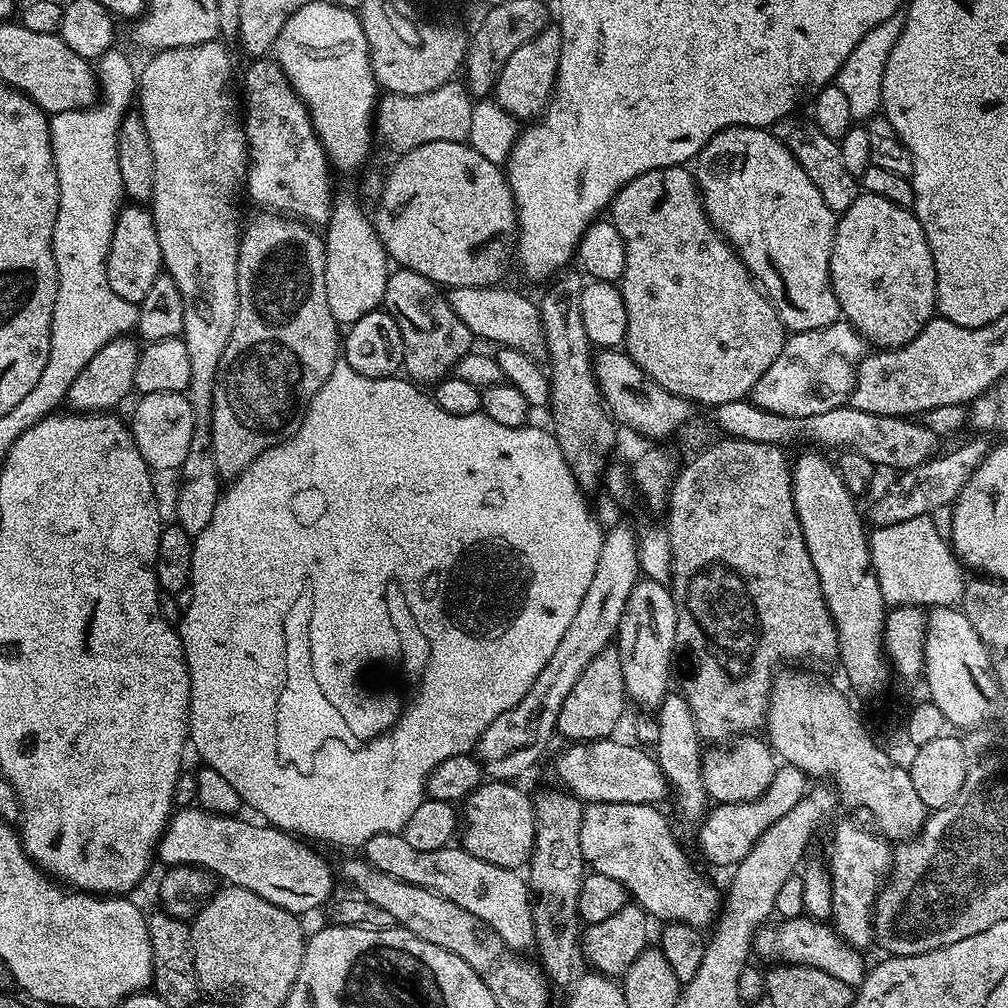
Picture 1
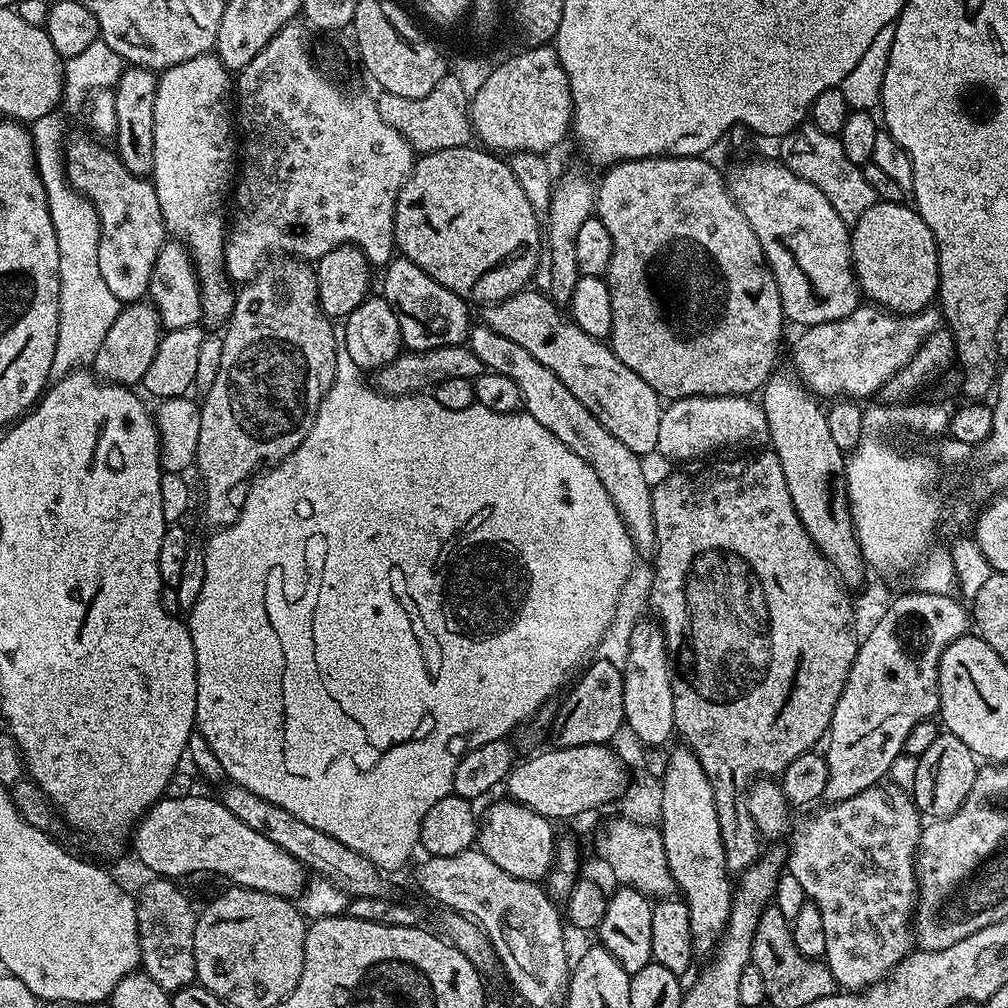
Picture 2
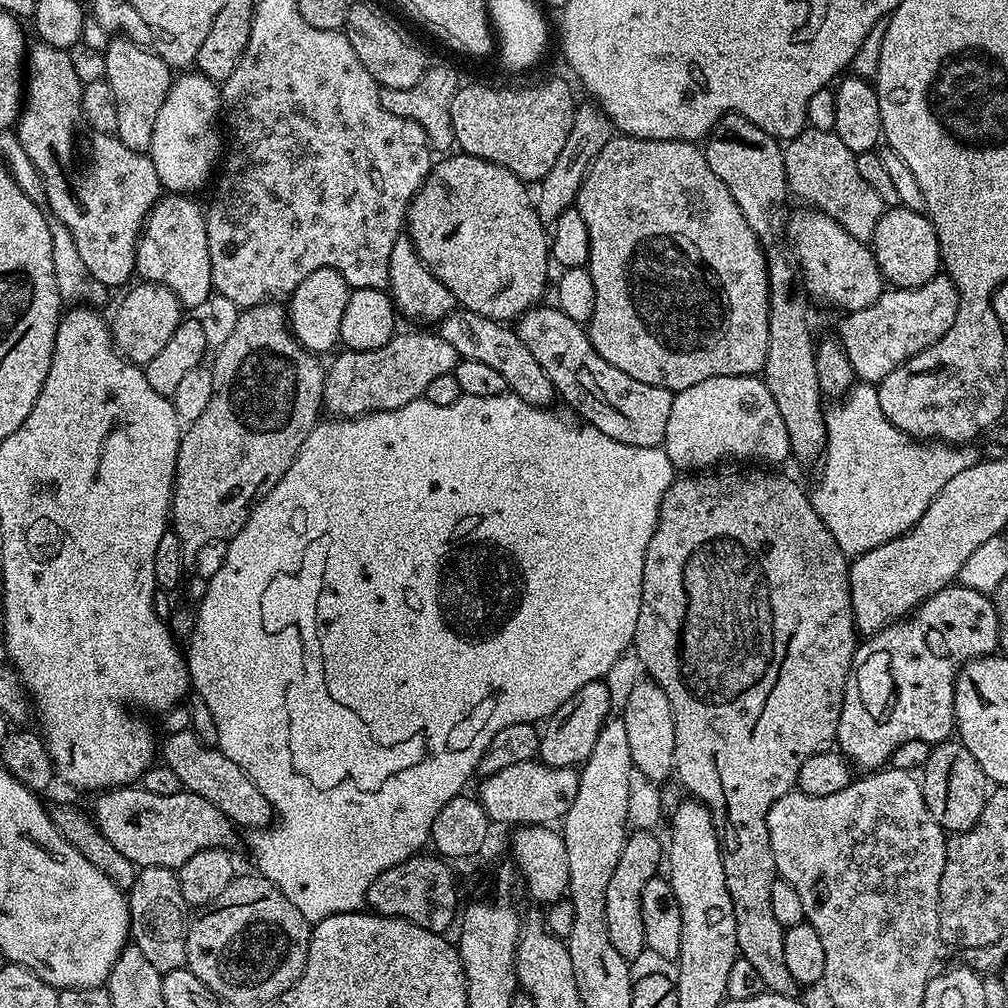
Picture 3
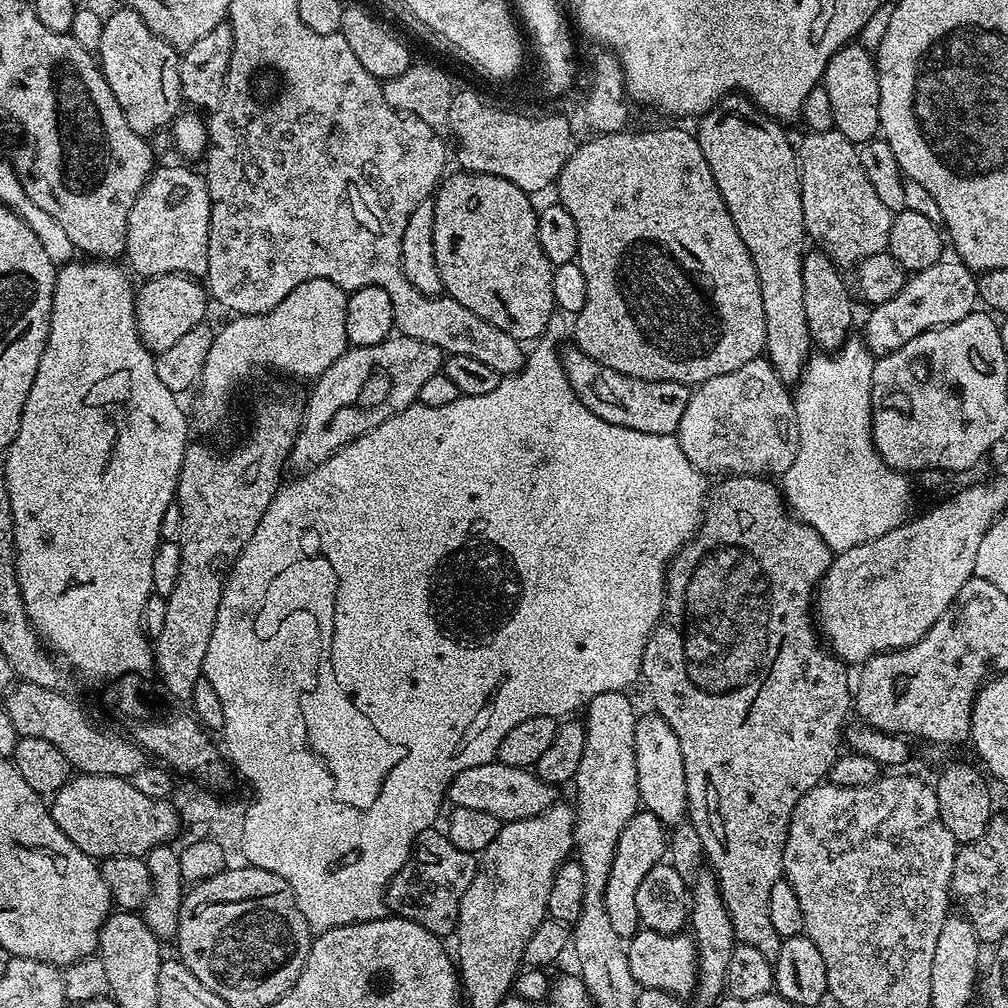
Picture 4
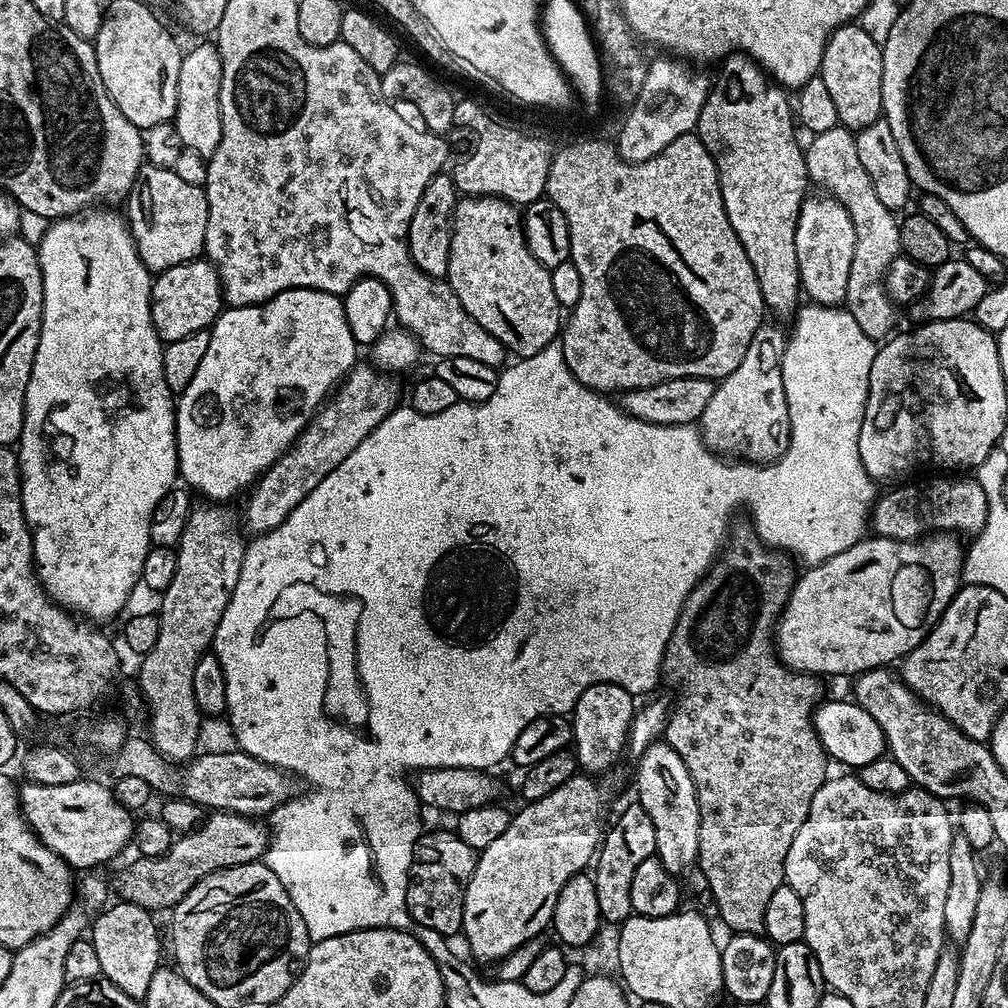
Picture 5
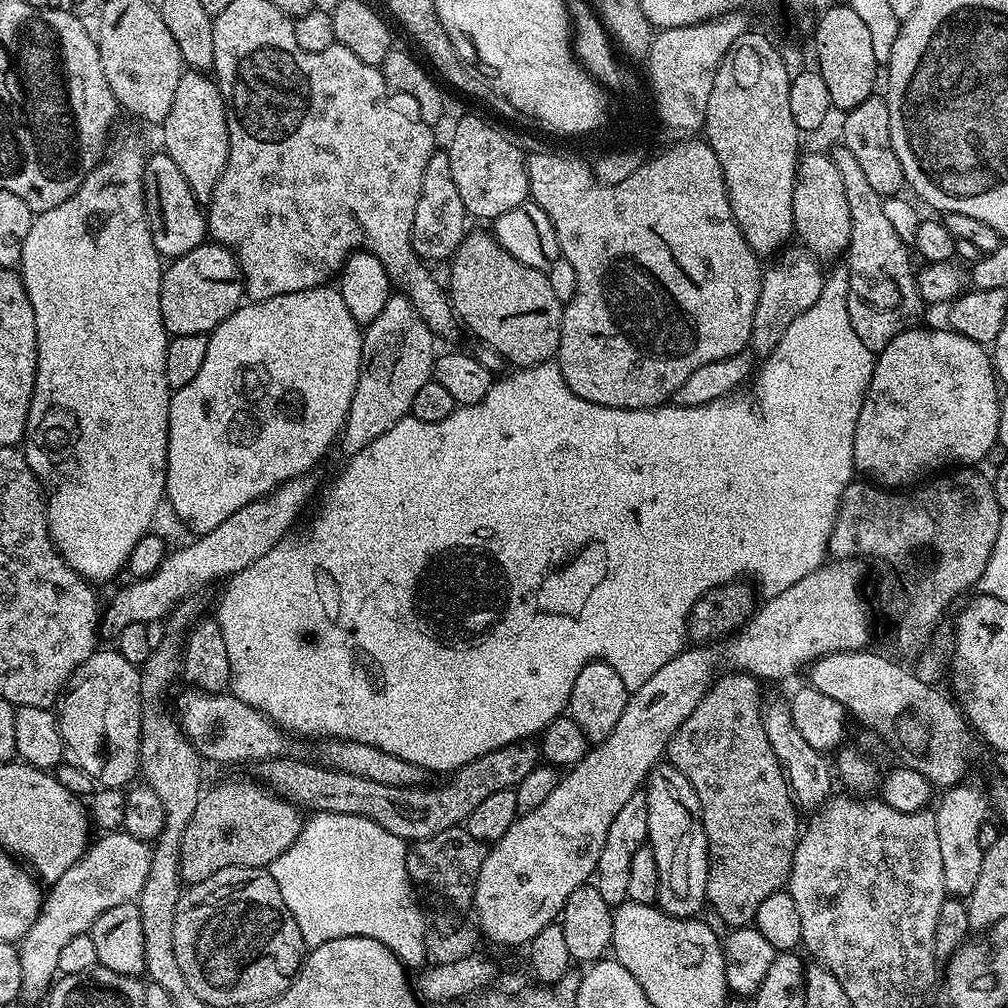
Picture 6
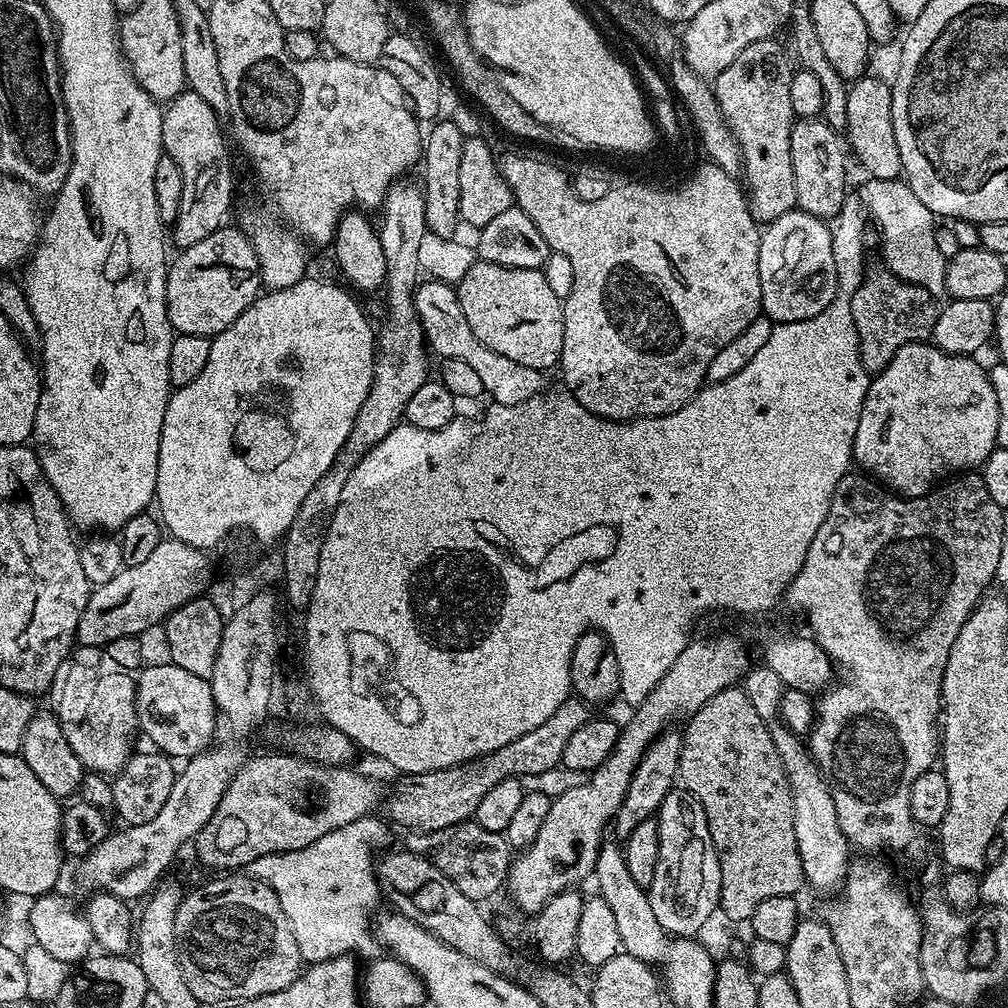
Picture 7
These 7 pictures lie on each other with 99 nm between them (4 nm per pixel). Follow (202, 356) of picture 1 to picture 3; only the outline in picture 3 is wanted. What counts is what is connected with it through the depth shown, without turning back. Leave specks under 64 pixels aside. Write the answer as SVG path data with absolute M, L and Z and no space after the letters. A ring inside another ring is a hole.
M196 70L173 79L154 122L150 155L154 170L158 170L161 189L169 193L196 194L208 179L208 183L213 179L222 156L222 92L217 81L201 76Z

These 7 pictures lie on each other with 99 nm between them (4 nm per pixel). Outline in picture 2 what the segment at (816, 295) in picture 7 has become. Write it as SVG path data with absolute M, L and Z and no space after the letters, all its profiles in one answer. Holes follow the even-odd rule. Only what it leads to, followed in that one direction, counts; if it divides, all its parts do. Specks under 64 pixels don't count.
M691 396L671 401L661 411L656 452L668 460L696 460L731 444L760 440L768 436L763 407L747 396Z

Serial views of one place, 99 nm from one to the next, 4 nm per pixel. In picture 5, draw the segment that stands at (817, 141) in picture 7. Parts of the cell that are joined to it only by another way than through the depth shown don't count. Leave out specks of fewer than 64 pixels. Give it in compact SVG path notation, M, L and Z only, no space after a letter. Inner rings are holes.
M827 194L812 195L807 195L799 208L794 234L801 291L811 303L839 307L849 285L850 264L853 262L857 235L854 234L854 224L844 206Z

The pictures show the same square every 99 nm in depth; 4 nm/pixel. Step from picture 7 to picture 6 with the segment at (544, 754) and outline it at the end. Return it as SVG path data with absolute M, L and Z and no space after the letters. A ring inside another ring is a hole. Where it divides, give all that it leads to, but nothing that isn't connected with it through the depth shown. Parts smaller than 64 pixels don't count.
M535 743L507 744L462 766L455 774L445 779L449 779L445 784L440 784L437 788L382 786L382 782L370 782L370 778L358 778L358 774L346 774L319 762L307 764L304 760L288 759L259 761L255 765L255 779L267 782L293 804L305 809L308 807L313 813L333 812L364 816L384 827L390 834L407 842L415 842L430 838L434 834L442 834L442 830L463 825L468 815L485 798L490 798L490 794L498 794L498 790L507 788L514 790L518 782L522 782L522 778L526 778L526 774L530 774L530 770L534 770L541 763L542 757Z

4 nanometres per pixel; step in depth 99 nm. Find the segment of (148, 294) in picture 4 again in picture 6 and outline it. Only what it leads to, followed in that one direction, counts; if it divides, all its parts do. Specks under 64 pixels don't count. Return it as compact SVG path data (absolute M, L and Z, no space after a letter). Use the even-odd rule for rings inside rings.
M205 242L199 244L190 254L175 257L172 264L163 269L160 277L160 305L162 306L162 322L172 336L182 334L207 334L212 332L232 312L240 307L245 299L244 275L240 273L240 263L236 254L223 244Z

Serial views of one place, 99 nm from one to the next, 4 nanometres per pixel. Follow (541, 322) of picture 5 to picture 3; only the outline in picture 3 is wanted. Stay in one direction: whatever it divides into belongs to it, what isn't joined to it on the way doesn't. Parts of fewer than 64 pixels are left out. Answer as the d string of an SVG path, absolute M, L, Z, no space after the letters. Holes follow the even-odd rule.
M455 155L448 156L445 160L437 159L429 170L424 185L412 197L412 205L408 208L406 217L406 235L414 242L420 261L432 271L434 278L438 278L438 282L442 282L442 286L446 286L446 290L450 290L450 294L463 311L482 314L486 318L501 322L515 321L521 314L529 312L531 308L537 307L543 301L540 299L543 298L544 287L548 284L548 264L550 265L549 233L546 231L546 225L540 220L540 215L536 213L533 193L528 193L529 185L519 176L494 162L477 156Z

